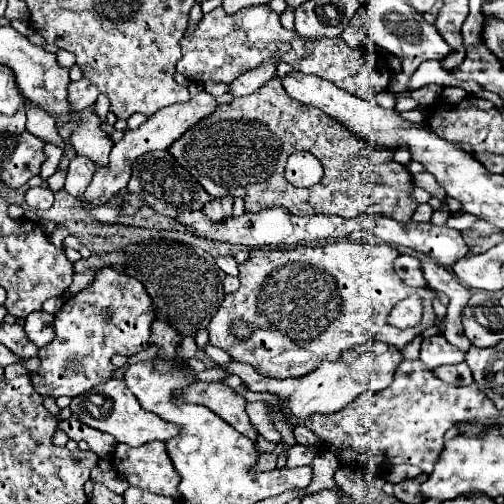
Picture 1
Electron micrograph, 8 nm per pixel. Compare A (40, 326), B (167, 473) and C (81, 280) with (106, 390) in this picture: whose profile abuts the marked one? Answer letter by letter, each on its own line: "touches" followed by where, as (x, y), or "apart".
A: apart
B: touches (142, 444)
C: apart

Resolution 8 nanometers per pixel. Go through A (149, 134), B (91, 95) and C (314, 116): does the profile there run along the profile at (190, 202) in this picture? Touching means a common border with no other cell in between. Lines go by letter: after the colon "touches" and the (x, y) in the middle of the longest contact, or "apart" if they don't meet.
A: touches (137, 159)
B: apart
C: touches (201, 185)

